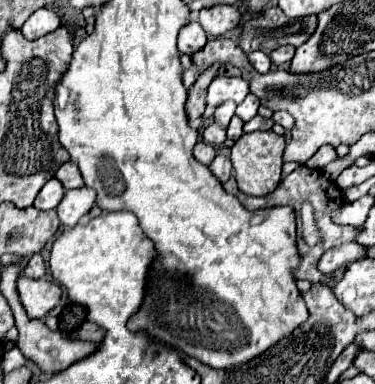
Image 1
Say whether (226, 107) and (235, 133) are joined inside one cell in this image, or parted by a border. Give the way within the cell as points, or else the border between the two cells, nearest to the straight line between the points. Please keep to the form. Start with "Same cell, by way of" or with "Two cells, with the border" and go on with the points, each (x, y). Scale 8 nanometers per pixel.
Two cells, with the border (226, 129), (227, 126), (230, 124), (231, 118), (233, 118), (234, 115), (236, 115)

